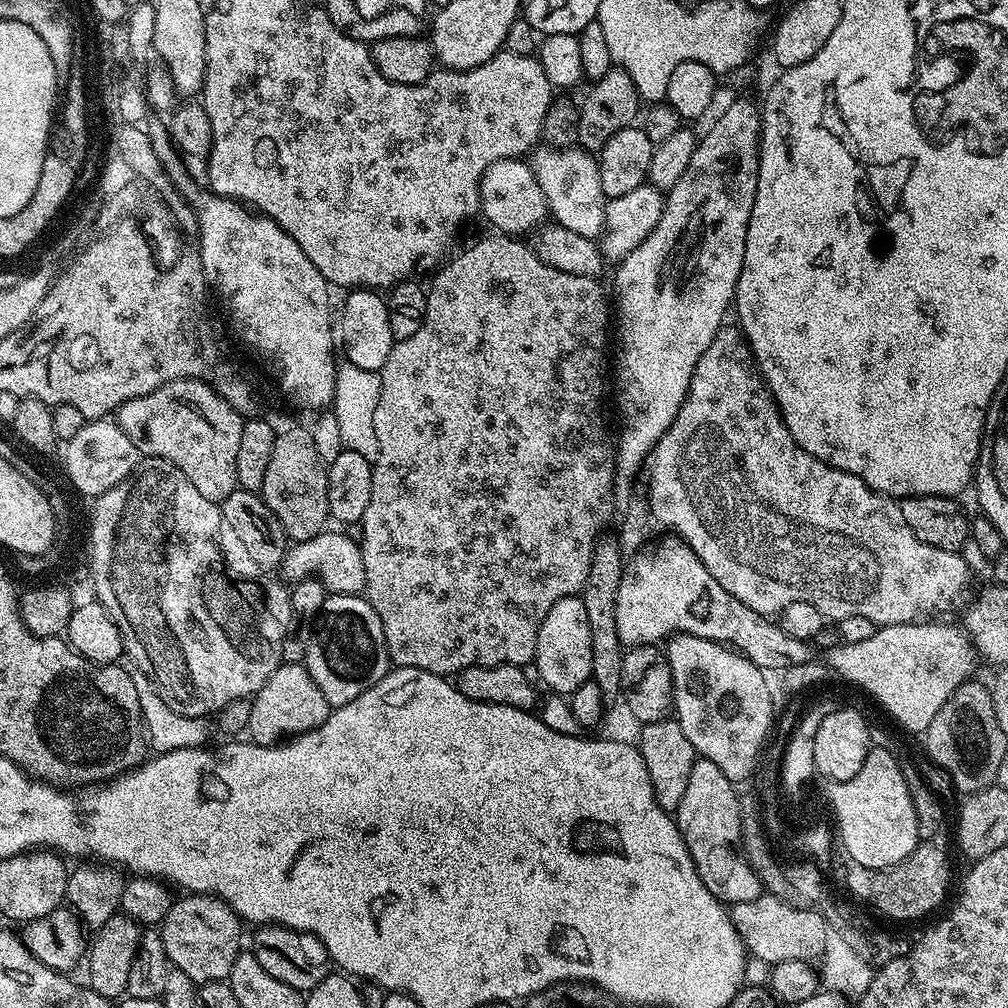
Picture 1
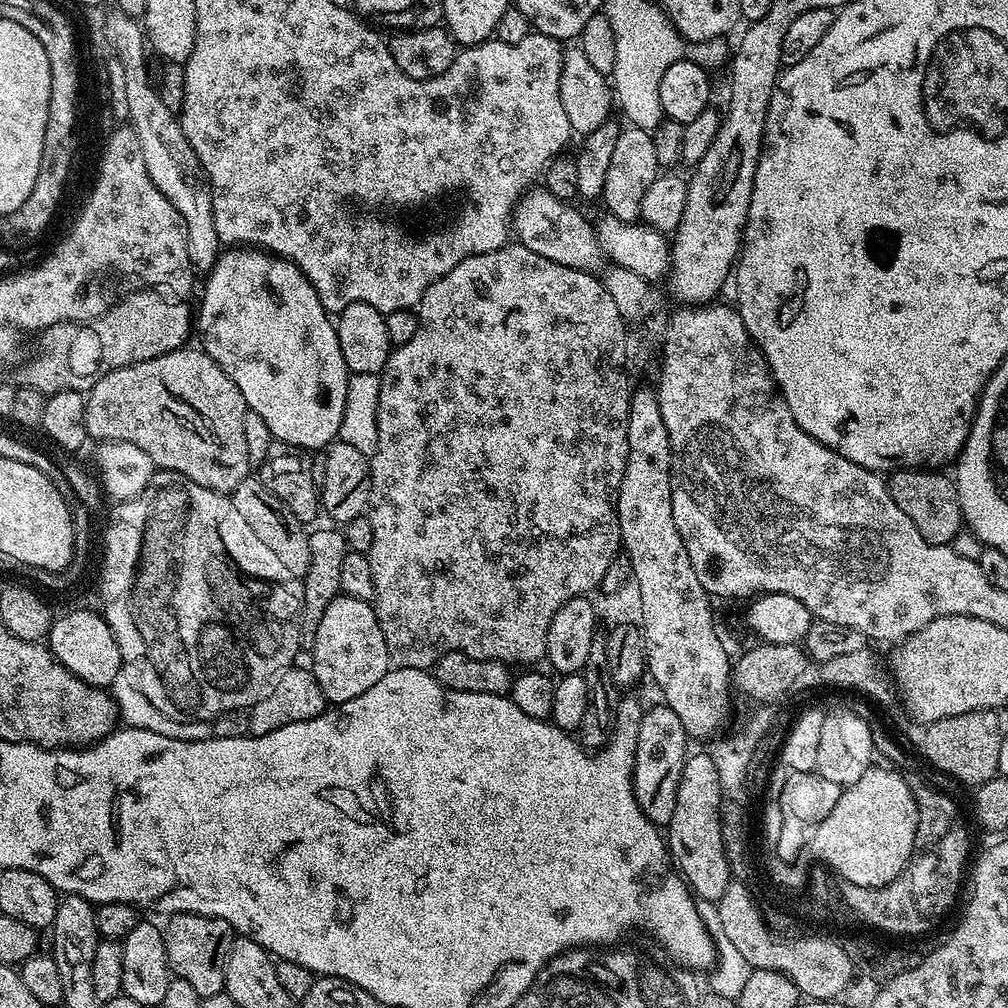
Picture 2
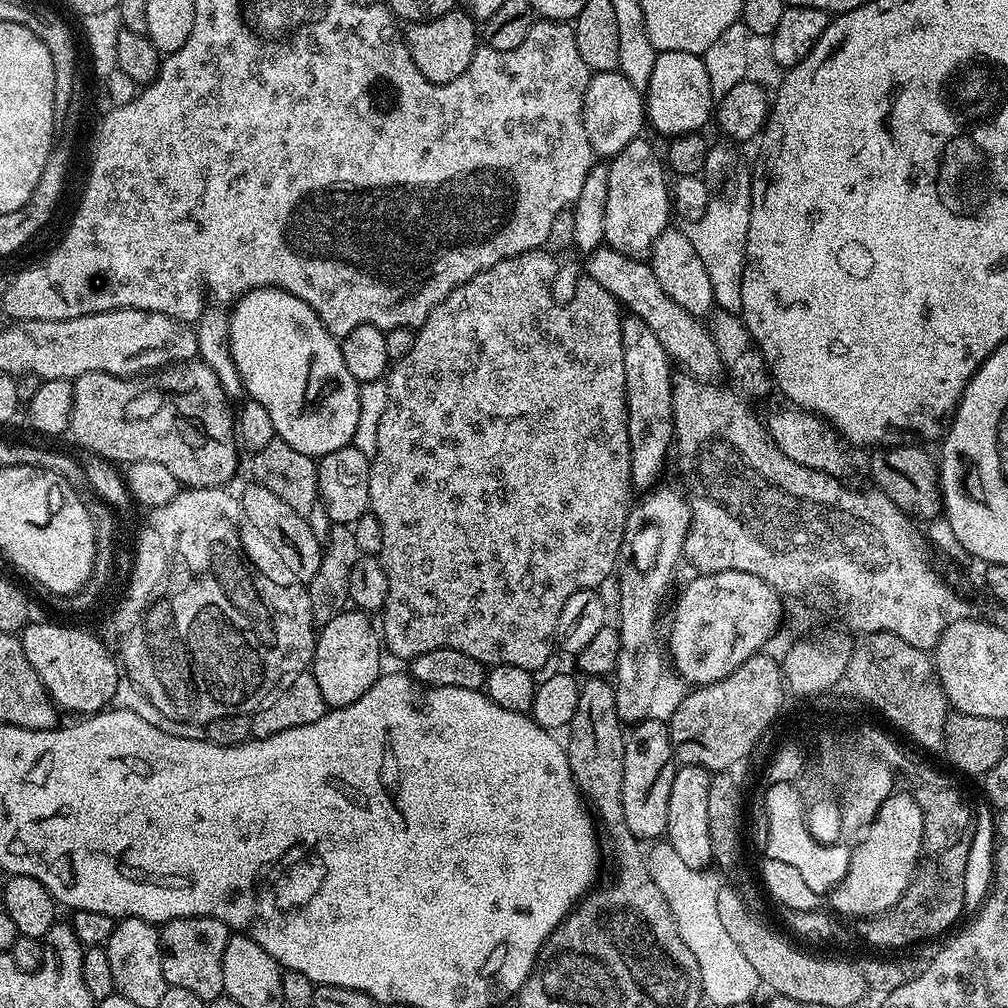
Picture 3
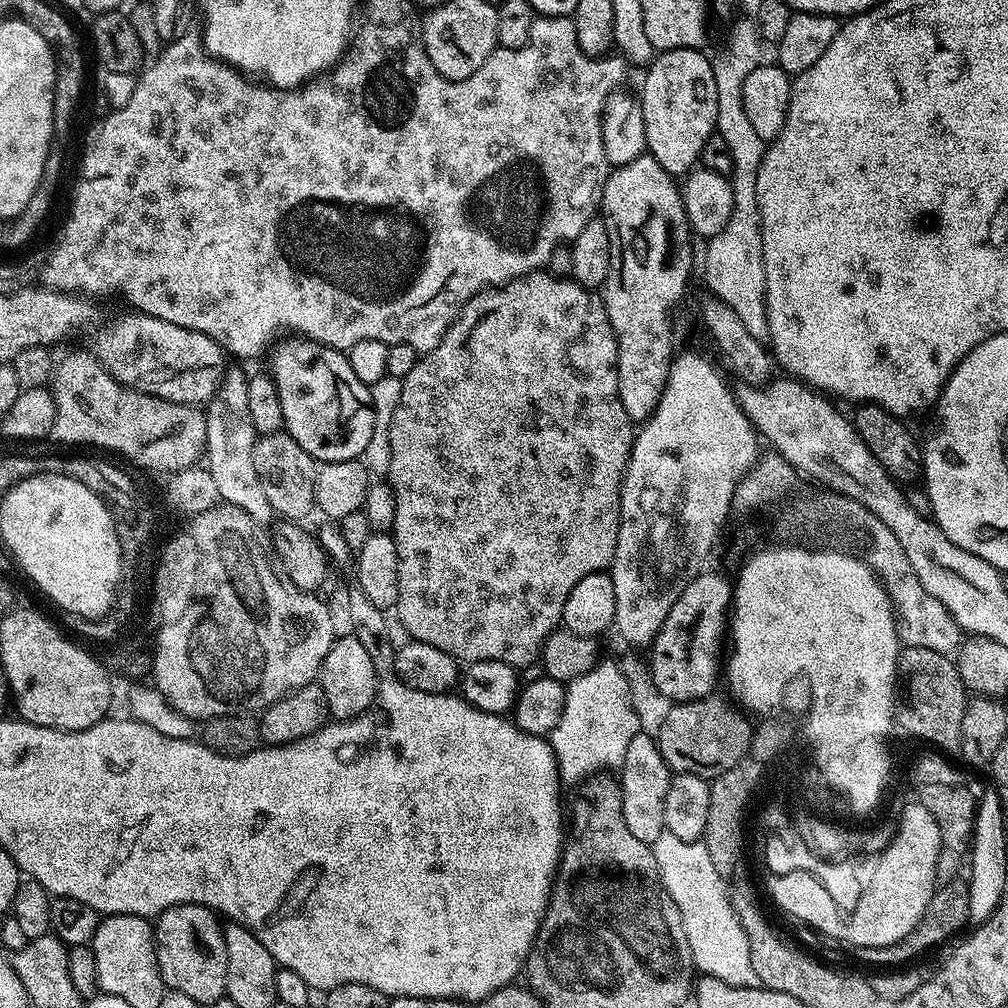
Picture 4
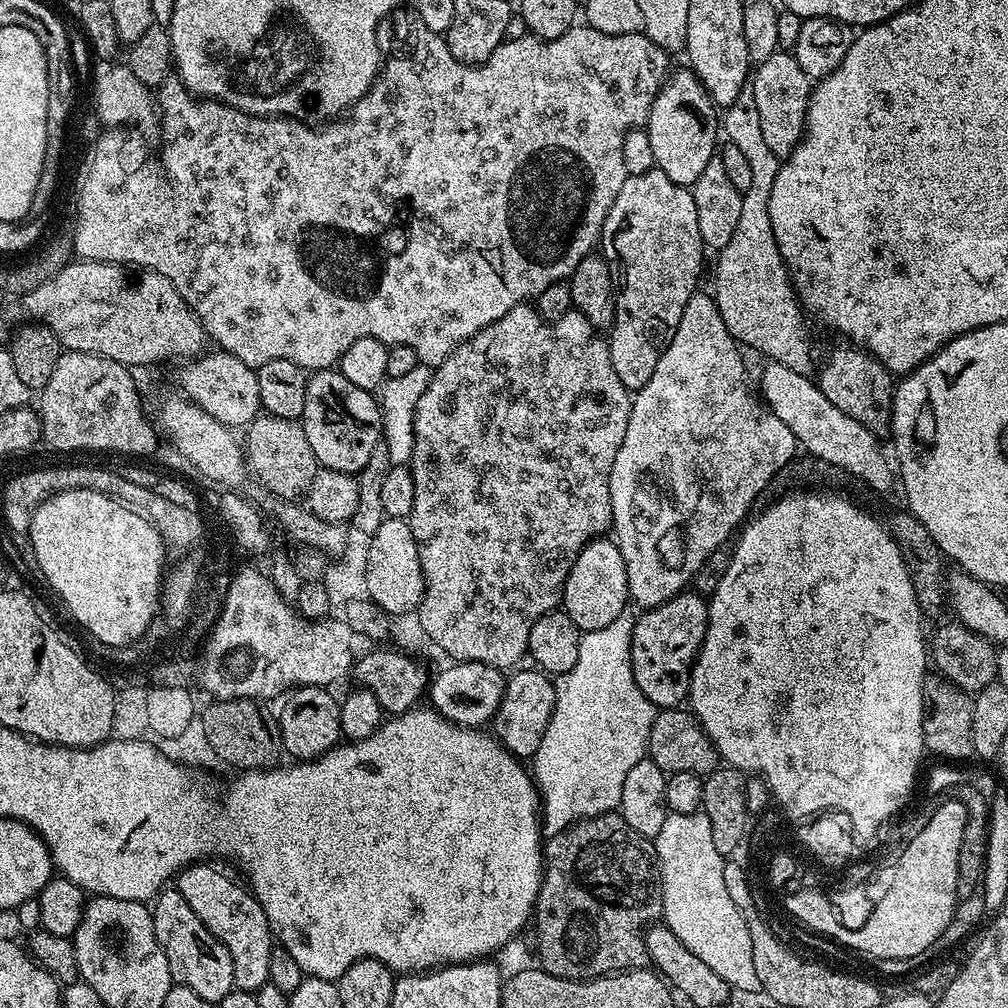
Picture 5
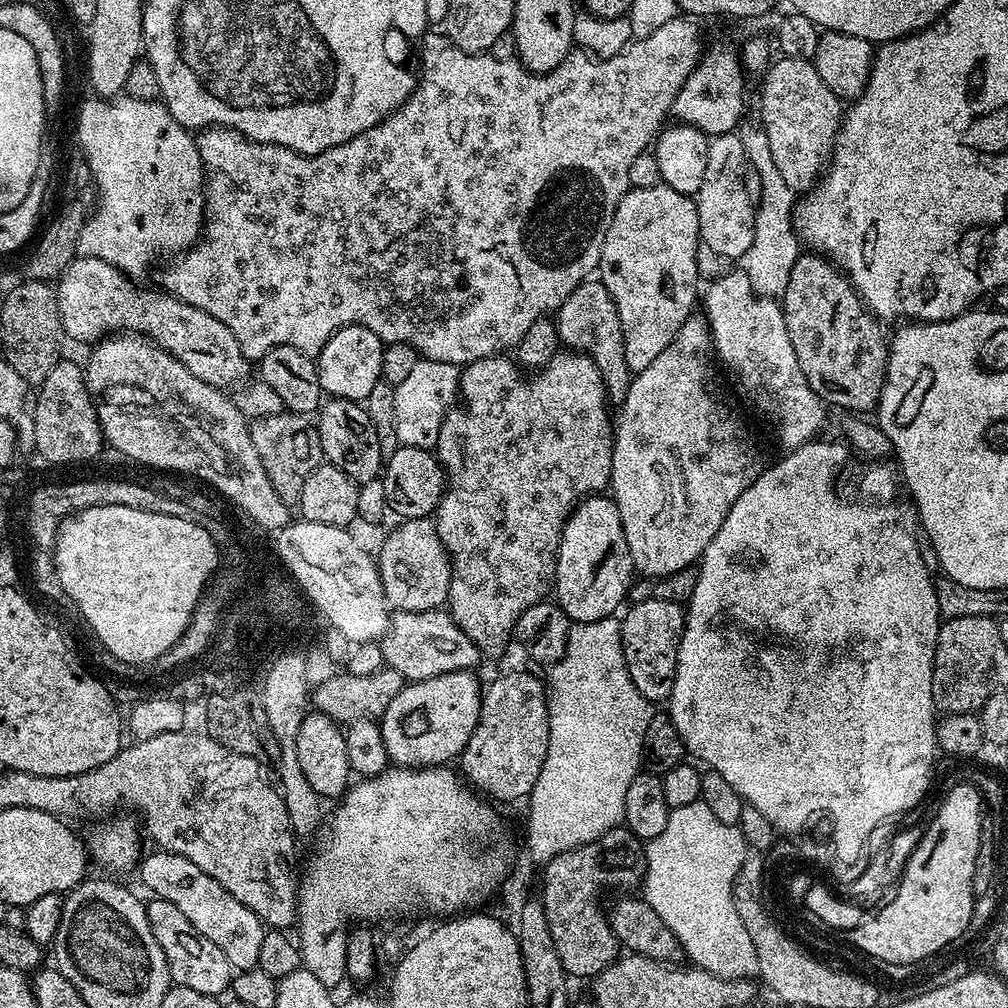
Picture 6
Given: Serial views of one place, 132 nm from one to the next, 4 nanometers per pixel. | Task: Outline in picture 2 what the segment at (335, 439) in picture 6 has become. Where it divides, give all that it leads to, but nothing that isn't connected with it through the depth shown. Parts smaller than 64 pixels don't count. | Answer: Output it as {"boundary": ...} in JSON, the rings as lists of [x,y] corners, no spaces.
{"boundary":[[[232,246],[219,253],[206,281],[200,312],[198,308],[198,336],[200,332],[203,352],[214,358],[226,370],[230,382],[242,390],[249,412],[259,414],[262,422],[270,426],[273,441],[301,450],[327,449],[340,434],[350,373],[346,358],[342,358],[333,317],[322,306],[306,274],[281,256],[251,246]]]}

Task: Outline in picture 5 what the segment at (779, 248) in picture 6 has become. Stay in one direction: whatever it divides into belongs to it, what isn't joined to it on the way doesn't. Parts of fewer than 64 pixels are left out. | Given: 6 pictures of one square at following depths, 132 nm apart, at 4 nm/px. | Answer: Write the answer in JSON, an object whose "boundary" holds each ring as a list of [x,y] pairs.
{"boundary":[[[745,90],[740,93],[733,104],[727,105],[722,112],[722,132],[726,135],[727,143],[738,146],[738,151],[741,152],[747,160],[750,161],[751,181],[750,190],[746,190],[742,194],[742,215],[738,218],[738,226],[734,229],[734,235],[731,236],[730,242],[726,242],[726,246],[719,249],[716,260],[716,292],[714,291],[714,299],[718,310],[722,314],[722,322],[726,322],[726,330],[730,330],[730,334],[741,345],[747,346],[749,344],[752,348],[757,348],[758,351],[764,355],[764,358],[773,360],[774,362],[782,362],[782,366],[786,366],[790,370],[795,370],[797,374],[811,377],[814,372],[812,371],[812,344],[808,341],[808,328],[804,325],[806,321],[805,313],[802,311],[802,306],[796,298],[796,293],[792,287],[792,281],[788,275],[788,268],[782,262],[782,254],[778,250],[778,242],[774,242],[774,226],[770,226],[770,186],[774,184],[774,178],[778,174],[782,160],[781,157],[775,156],[770,150],[770,146],[766,146],[766,142],[762,135],[762,126],[758,126],[758,110],[754,110],[754,98],[751,91]]]}

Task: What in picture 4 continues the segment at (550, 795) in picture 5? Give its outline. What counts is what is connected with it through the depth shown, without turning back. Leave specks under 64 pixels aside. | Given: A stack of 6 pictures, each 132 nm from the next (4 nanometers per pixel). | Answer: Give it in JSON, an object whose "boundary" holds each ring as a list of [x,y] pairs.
{"boundary":[[[601,659],[586,674],[567,681],[564,693],[566,706],[562,706],[562,718],[558,718],[558,726],[554,726],[550,737],[561,781],[575,786],[605,770],[619,769],[626,758],[630,738],[642,731],[623,670],[612,660]]]}

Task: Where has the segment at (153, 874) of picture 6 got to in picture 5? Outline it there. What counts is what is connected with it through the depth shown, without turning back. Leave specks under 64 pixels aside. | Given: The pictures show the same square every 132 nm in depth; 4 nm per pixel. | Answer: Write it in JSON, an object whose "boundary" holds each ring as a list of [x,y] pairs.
{"boundary":[[[206,862],[188,865],[180,871],[179,876],[175,877],[174,887],[182,894],[182,898],[186,898],[186,902],[190,902],[190,910],[194,910],[194,914],[198,914],[198,918],[202,918],[202,926],[206,926],[206,930],[210,930],[210,934],[214,934],[214,938],[218,938],[218,942],[222,942],[222,946],[226,946],[226,950],[230,954],[230,962],[234,962],[235,987],[239,991],[255,994],[262,985],[268,983],[270,954],[274,947],[274,937],[266,922],[266,914],[260,903],[256,901],[256,897],[243,883],[235,884],[226,873],[209,866],[210,864]]]}

